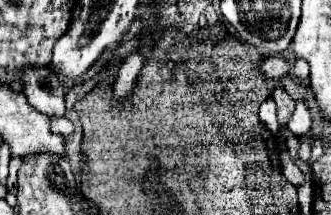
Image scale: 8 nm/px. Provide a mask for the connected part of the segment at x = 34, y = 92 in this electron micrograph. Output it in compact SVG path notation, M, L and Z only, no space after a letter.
M26 67L22 79L28 103L48 117L64 117L64 89L62 81L50 71L50 67Z

